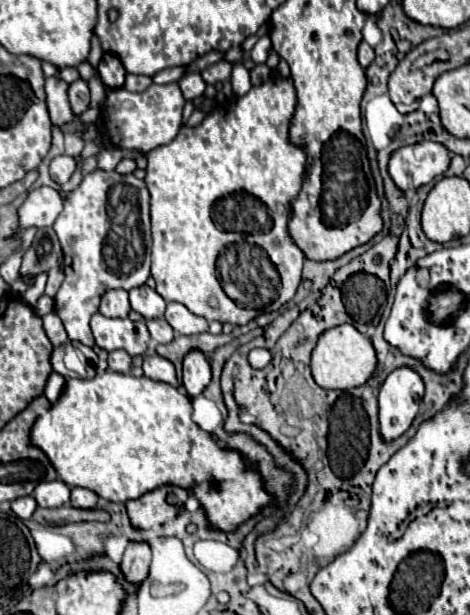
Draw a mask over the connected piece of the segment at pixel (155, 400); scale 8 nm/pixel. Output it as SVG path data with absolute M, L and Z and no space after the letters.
M104 371L92 379L68 379L58 403L54 403L50 411L34 423L32 443L48 455L58 471L58 477L66 485L92 489L98 497L114 503L138 499L144 493L168 483L192 489L204 509L208 527L224 533L236 531L244 521L258 515L274 501L274 497L264 491L262 477L252 463L248 463L238 451L222 447L210 433L202 431L192 421L192 403L186 393L145 376L138 379L128 373Z

